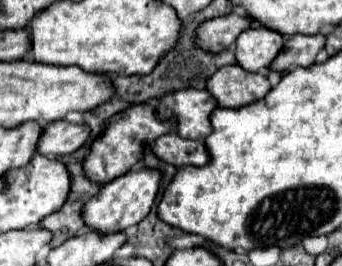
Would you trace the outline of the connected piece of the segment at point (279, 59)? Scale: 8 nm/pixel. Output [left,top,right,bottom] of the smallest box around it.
[268,34,326,74]

